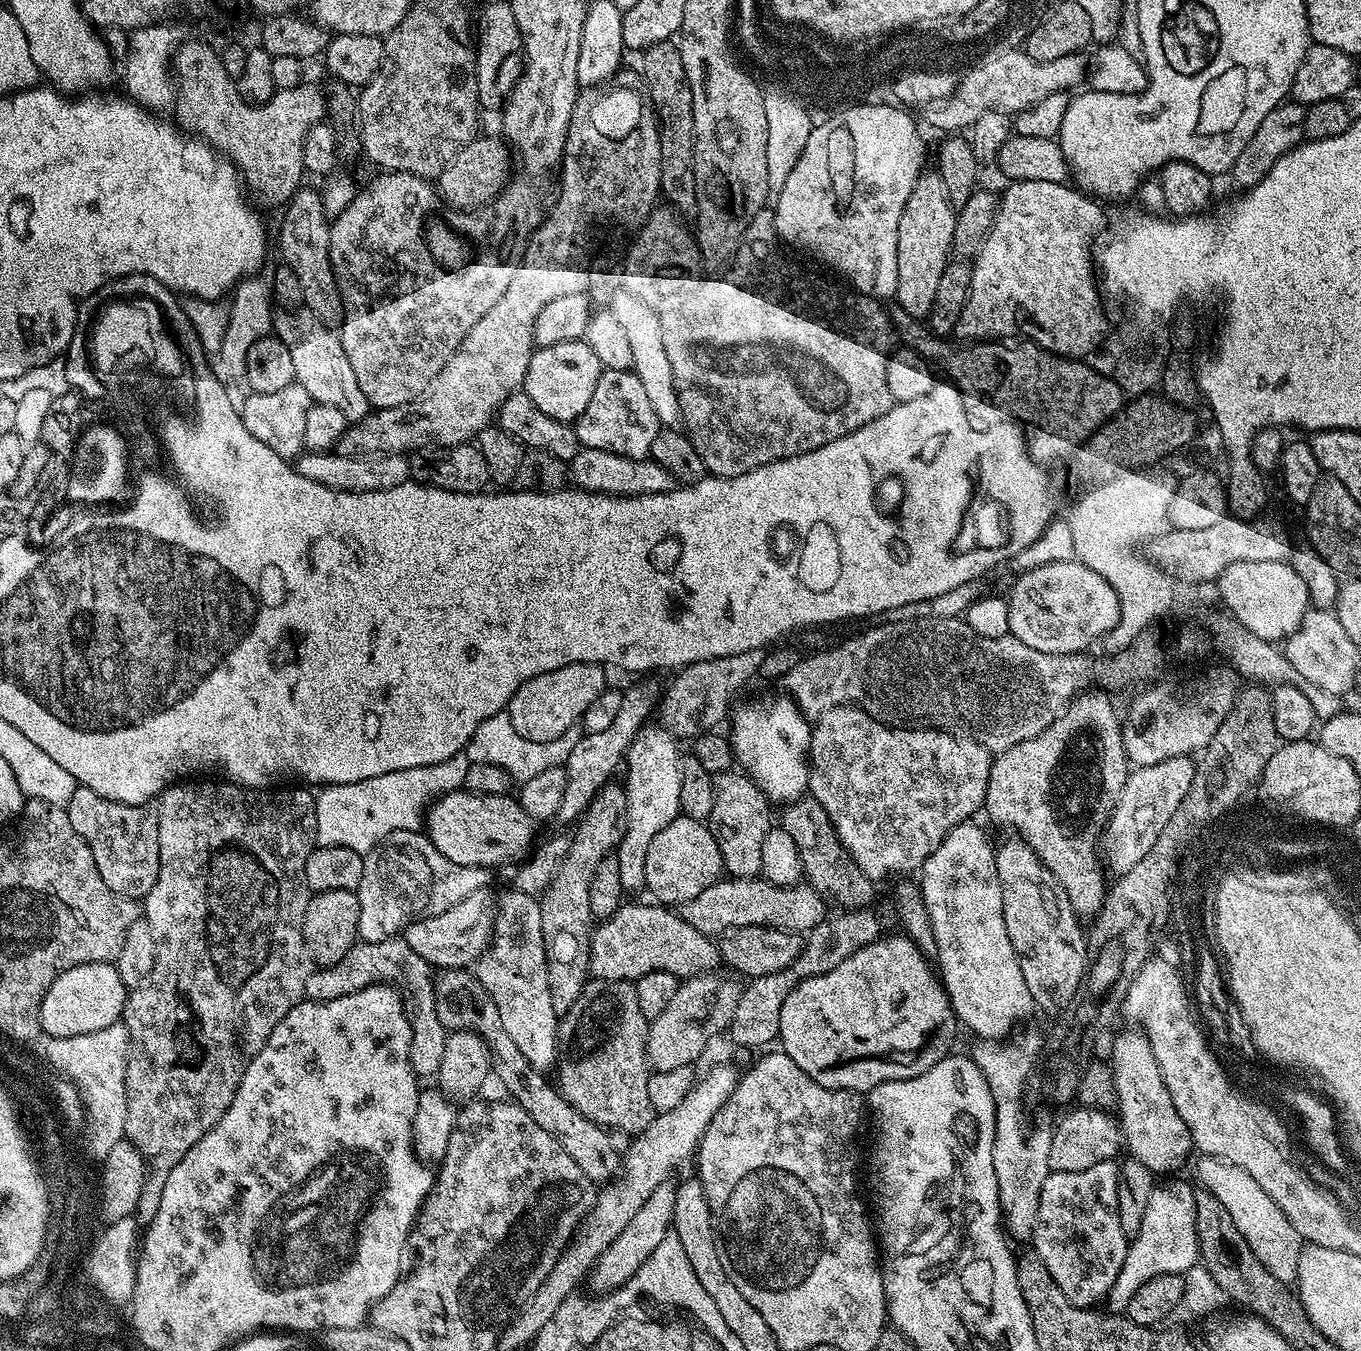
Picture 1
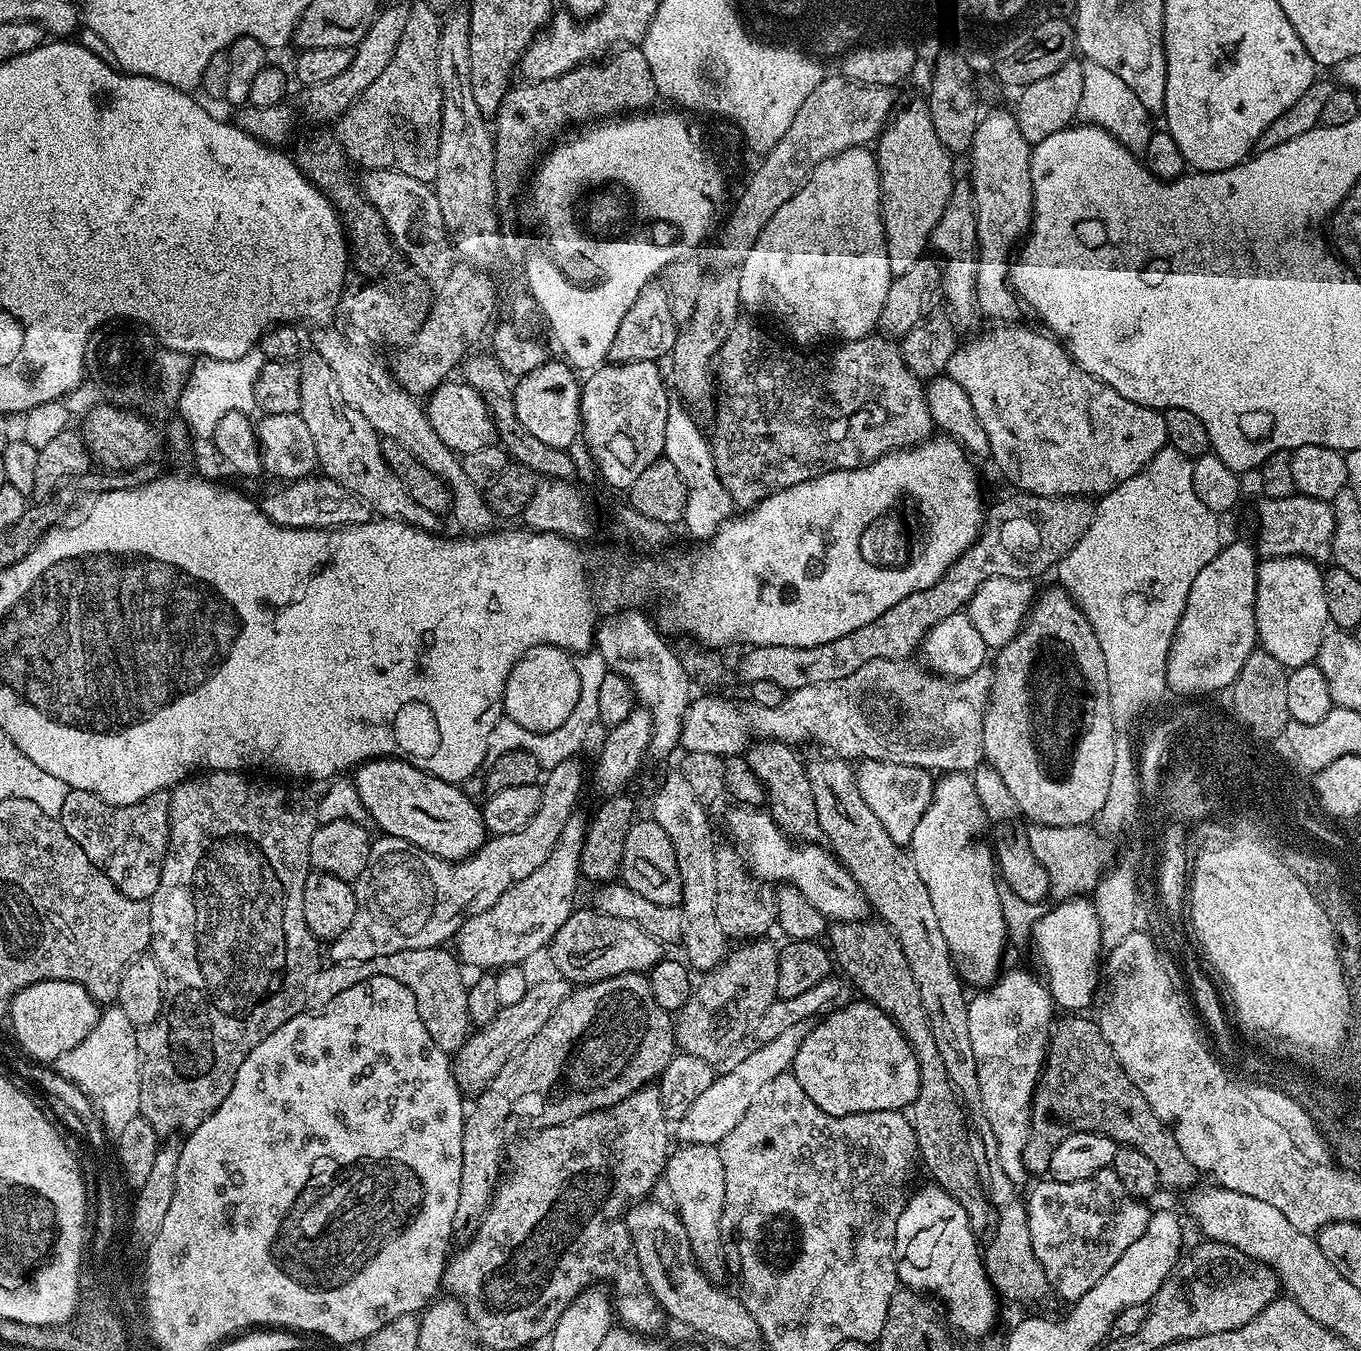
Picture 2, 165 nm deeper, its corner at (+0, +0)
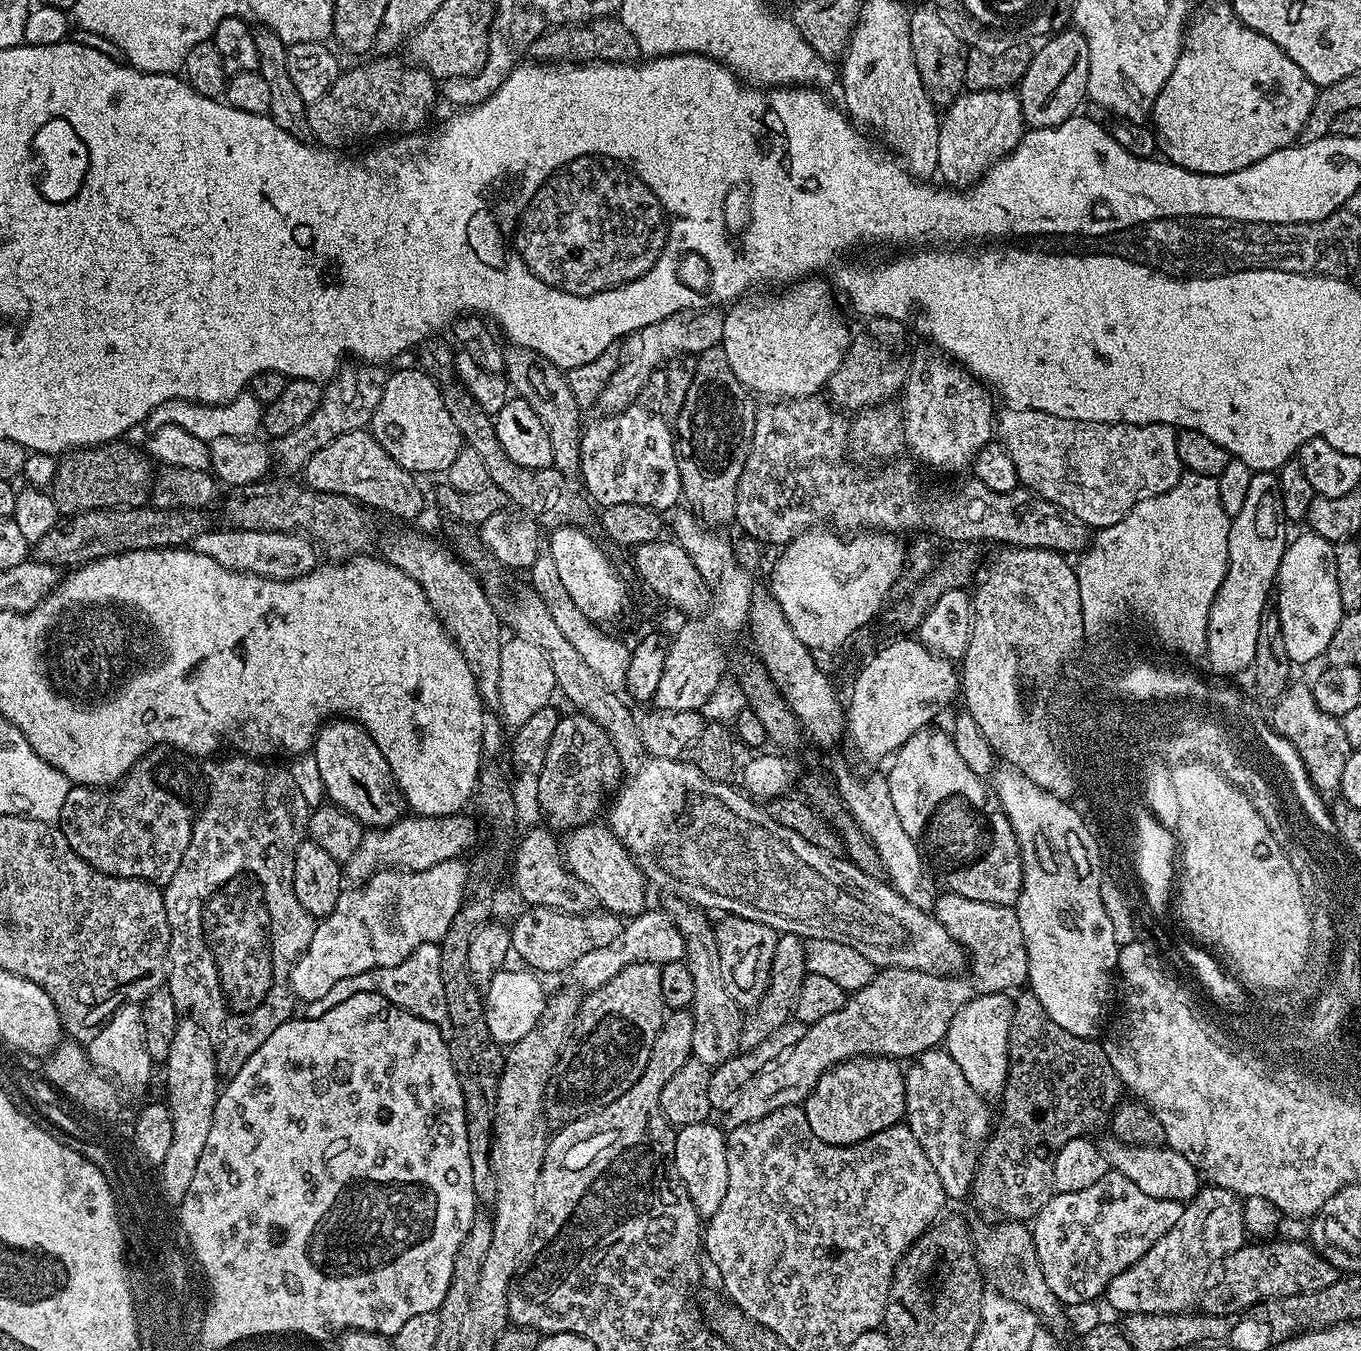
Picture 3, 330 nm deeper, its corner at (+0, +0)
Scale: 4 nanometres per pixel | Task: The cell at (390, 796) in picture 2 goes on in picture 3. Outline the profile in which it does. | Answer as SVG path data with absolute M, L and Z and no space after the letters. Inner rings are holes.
M333 718L316 735L314 755L322 774L324 795L336 807L349 812L365 829L389 828L401 819L406 804L394 774L374 738L352 718Z

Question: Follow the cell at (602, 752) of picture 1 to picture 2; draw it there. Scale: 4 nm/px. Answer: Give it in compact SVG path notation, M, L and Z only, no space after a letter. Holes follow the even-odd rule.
M576 758L563 760L558 762L558 766L547 769L540 789L538 810L534 810L534 818L530 818L522 830L485 839L482 847L466 860L443 860L402 838L377 835L372 841L370 858L366 858L366 870L362 870L354 882L354 922L346 926L337 940L331 941L331 959L338 964L357 964L375 956L398 954L398 950L422 950L447 945L455 937L465 917L477 916L494 906L494 902L498 902L498 898L502 898L510 886L522 882L522 878L530 878L530 874L534 874L534 870L538 870L538 866L550 858L550 850L554 850L562 834L562 826L566 826L568 819L574 815L576 799L584 788L584 768L578 761Z

